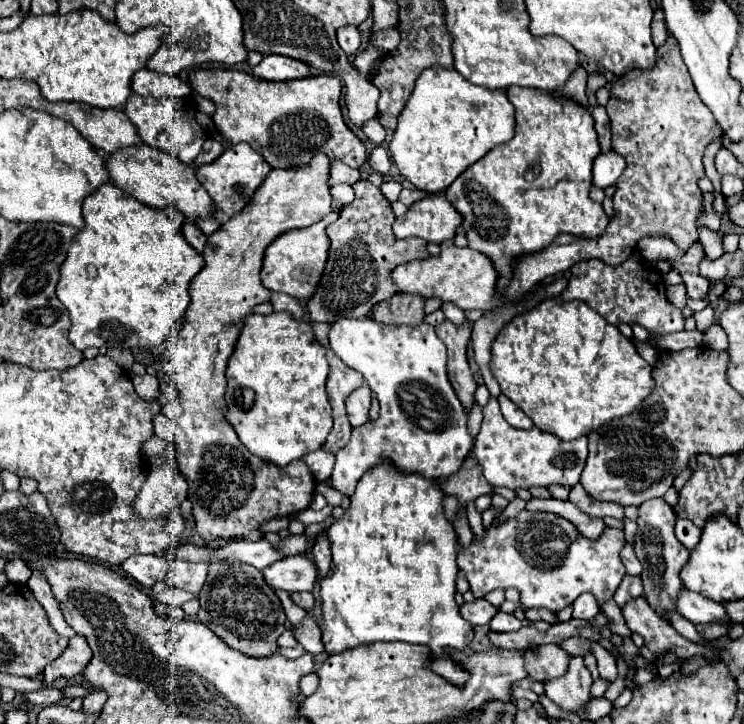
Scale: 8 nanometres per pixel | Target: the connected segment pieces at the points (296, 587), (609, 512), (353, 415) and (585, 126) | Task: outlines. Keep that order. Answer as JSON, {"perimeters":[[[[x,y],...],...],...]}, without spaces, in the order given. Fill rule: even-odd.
{"perimeters":[[[[290,556],[274,562],[264,568],[262,574],[272,588],[282,588],[286,592],[310,592],[316,580],[316,568],[306,556]]],[[[574,484],[570,488],[570,496],[568,500],[572,504],[576,504],[582,512],[590,514],[590,516],[596,516],[596,518],[606,518],[606,516],[612,516],[612,518],[618,518],[622,520],[624,518],[624,508],[620,504],[612,504],[612,502],[600,502],[592,496],[588,496],[588,492],[584,492],[584,488],[580,484]]],[[[364,384],[362,388],[358,388],[346,398],[346,412],[348,412],[350,424],[354,428],[366,424],[370,420],[368,410],[370,410],[370,388]]],[[[511,86],[506,94],[516,110],[514,136],[466,168],[446,190],[446,198],[464,218],[462,226],[466,230],[468,246],[492,260],[500,274],[500,288],[510,282],[512,262],[518,256],[546,248],[560,232],[580,238],[596,238],[608,226],[608,216],[602,206],[588,196],[592,188],[592,162],[600,154],[590,108],[580,108],[580,104],[572,104],[570,100],[552,100],[550,92],[536,88]],[[500,208],[508,218],[500,218]]]]}

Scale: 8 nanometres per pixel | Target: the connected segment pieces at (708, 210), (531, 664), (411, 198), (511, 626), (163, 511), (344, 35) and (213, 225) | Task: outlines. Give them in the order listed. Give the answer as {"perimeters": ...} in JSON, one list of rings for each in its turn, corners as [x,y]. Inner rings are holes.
{"perimeters":[[[[702,192],[702,208],[700,208],[700,216],[696,220],[696,226],[704,226],[712,232],[718,232],[722,216],[712,210],[712,200],[714,200],[714,196],[710,192]]],[[[544,644],[524,650],[524,666],[532,680],[552,680],[568,670],[570,656],[556,644]]],[[[404,188],[404,190],[400,192],[400,198],[398,198],[398,200],[404,202],[406,206],[410,206],[410,204],[414,204],[416,200],[422,200],[424,196],[428,196],[428,194],[422,192],[422,190],[406,190],[406,188]]],[[[498,612],[490,620],[490,630],[494,630],[494,632],[510,632],[510,630],[518,630],[520,626],[522,626],[522,622],[514,614],[506,614],[506,612]]],[[[168,454],[162,466],[150,468],[144,486],[136,496],[134,510],[142,518],[160,518],[180,506],[186,494],[188,484],[180,468],[176,468],[176,456]]],[[[344,26],[344,28],[338,30],[338,44],[348,56],[354,56],[354,54],[360,52],[358,40],[360,40],[360,32],[358,32],[356,26]]],[[[208,218],[208,220],[194,220],[194,224],[206,234],[206,236],[210,236],[210,234],[214,234],[218,228],[220,228],[220,222],[216,220],[216,218]]]]}

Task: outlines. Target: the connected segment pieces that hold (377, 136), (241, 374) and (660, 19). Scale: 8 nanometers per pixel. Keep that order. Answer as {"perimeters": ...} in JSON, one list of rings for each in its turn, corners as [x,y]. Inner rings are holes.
{"perimeters":[[[[376,118],[370,120],[370,122],[364,126],[364,134],[366,134],[366,138],[368,138],[370,142],[374,142],[374,144],[384,142],[384,138],[386,138],[386,132],[384,132],[384,128],[380,128],[380,122],[378,122]]],[[[288,312],[272,314],[248,314],[242,322],[240,336],[226,368],[226,420],[232,424],[240,442],[256,456],[270,460],[278,466],[286,466],[292,460],[302,458],[308,452],[320,450],[326,436],[332,430],[332,408],[326,398],[328,362],[326,350],[318,344],[312,326],[304,320],[292,318]],[[244,390],[254,392],[250,404],[244,402]]],[[[656,10],[654,12],[654,20],[652,20],[652,40],[654,40],[654,46],[662,46],[664,40],[668,38],[668,30],[666,30],[666,24],[664,24],[664,12],[662,10]]]]}

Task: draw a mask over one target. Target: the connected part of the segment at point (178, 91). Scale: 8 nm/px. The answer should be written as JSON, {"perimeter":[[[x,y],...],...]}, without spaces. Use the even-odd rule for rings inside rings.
{"perimeter":[[[142,68],[132,76],[132,92],[152,98],[184,98],[190,94],[190,86],[168,74]]]}

